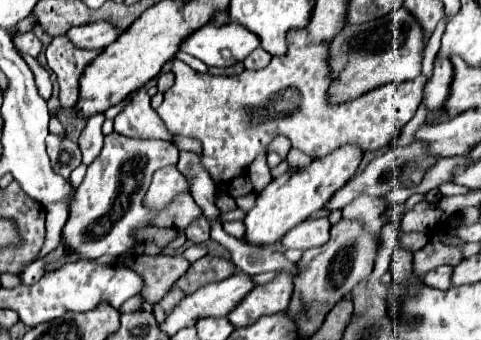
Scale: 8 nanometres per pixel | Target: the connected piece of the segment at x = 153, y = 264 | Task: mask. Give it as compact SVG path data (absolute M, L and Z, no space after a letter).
M178 254L118 258L116 264L124 264L126 268L136 270L140 274L140 278L144 278L144 290L140 290L140 296L148 304L160 302L160 298L190 267L190 263Z

